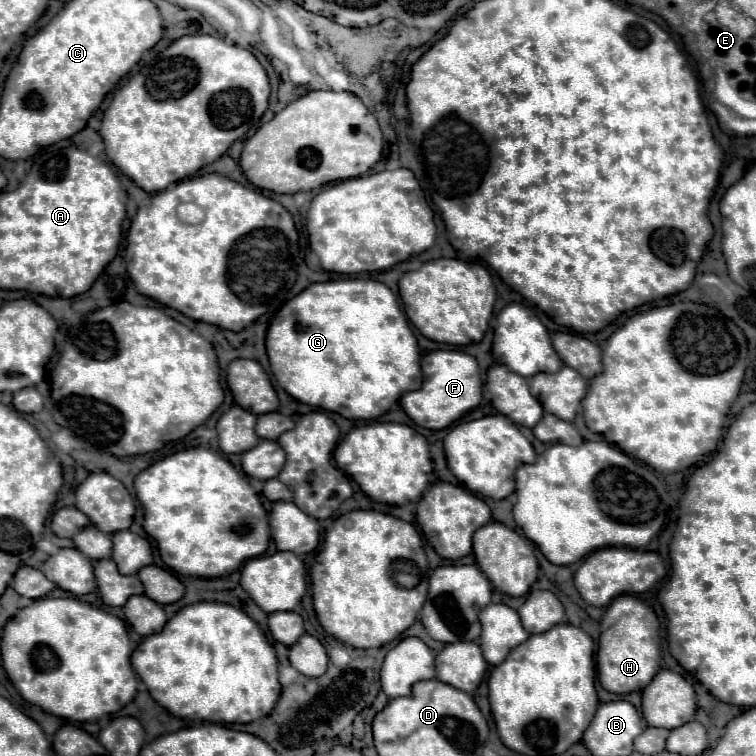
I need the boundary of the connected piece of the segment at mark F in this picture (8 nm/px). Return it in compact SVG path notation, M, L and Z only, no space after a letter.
M434 350L422 356L422 388L402 394L400 404L404 412L422 428L442 430L454 424L458 418L474 410L482 400L480 368L474 356L460 350Z

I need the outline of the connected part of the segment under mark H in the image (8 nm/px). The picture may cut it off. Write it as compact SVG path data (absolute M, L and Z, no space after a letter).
M622 596L608 606L606 614L614 618L618 616L620 620L600 634L596 654L600 686L614 694L628 694L646 688L660 668L660 648L658 648L660 624L654 610L634 596Z

